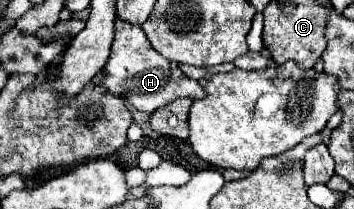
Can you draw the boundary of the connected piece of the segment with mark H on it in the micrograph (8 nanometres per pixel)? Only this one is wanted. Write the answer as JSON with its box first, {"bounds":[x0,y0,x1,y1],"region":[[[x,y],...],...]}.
{"bounds":[101,18,205,114],"region":[[[121,18],[115,20],[115,38],[111,44],[111,56],[105,64],[105,70],[107,70],[107,76],[101,84],[115,96],[125,98],[127,104],[131,104],[133,108],[147,114],[155,112],[157,108],[169,104],[175,98],[195,100],[205,94],[197,80],[191,80],[189,76],[185,76],[175,64],[167,66],[167,60],[157,50],[151,48],[141,26],[129,24]]]}

